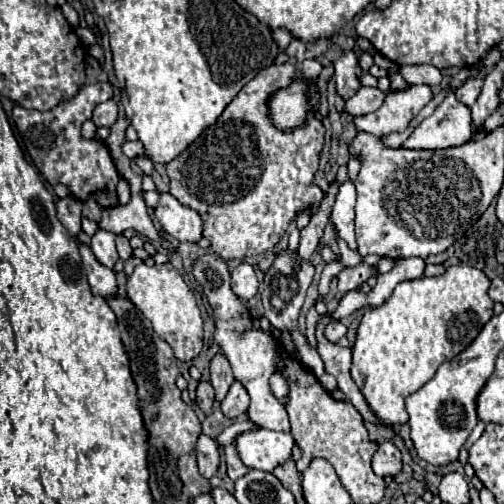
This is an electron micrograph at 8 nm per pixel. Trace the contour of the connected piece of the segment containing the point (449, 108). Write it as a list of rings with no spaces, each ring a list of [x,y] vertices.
[[[451,92],[435,108],[435,112],[411,132],[403,146],[413,150],[439,150],[461,146],[469,142],[469,138],[471,138],[469,108],[457,102],[455,94]]]

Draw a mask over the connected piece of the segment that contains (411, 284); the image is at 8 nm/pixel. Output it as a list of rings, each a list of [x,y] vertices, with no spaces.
[[[451,266],[443,276],[437,278],[417,278],[401,282],[383,306],[369,308],[365,312],[357,328],[357,340],[353,346],[351,378],[359,386],[373,414],[383,424],[389,424],[393,428],[405,424],[409,420],[405,412],[405,398],[417,392],[425,382],[429,382],[443,362],[455,358],[477,338],[481,328],[493,316],[493,300],[489,298],[487,290],[489,278],[481,270],[469,266]]]

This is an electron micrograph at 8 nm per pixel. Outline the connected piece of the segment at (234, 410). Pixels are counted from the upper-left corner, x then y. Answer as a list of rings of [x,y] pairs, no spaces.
[[[233,382],[227,398],[221,402],[221,410],[229,418],[239,418],[247,412],[249,408],[249,394],[245,394],[245,388],[241,382]]]

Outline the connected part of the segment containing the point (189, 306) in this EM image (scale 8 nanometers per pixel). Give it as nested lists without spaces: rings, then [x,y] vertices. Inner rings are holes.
[[[139,264],[133,274],[127,278],[127,296],[129,300],[151,320],[153,330],[171,344],[175,358],[193,360],[203,346],[203,320],[195,302],[191,288],[179,276],[179,272],[169,264]]]

